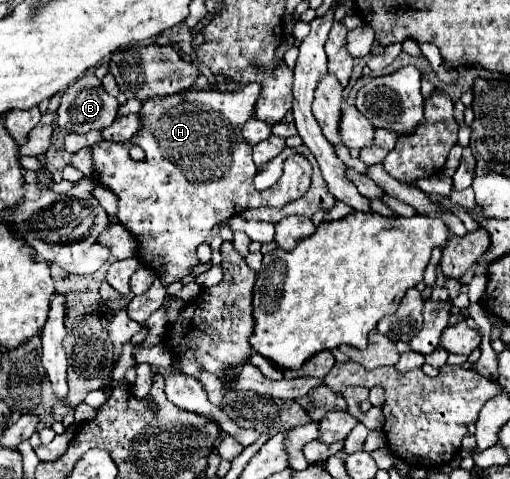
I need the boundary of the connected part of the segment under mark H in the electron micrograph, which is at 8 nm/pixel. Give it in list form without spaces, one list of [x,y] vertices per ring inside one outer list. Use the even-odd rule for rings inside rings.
[[[250,83],[238,93],[222,91],[182,91],[168,97],[154,97],[144,101],[140,109],[142,131],[126,143],[106,143],[100,141],[92,147],[92,161],[96,167],[94,177],[104,187],[118,195],[118,221],[140,241],[138,257],[144,267],[152,269],[162,277],[164,285],[180,281],[190,275],[190,269],[198,263],[196,247],[206,241],[206,235],[216,223],[230,219],[250,207],[282,207],[294,199],[300,199],[310,187],[312,165],[302,153],[294,153],[284,161],[282,177],[266,191],[254,187],[254,161],[252,147],[242,139],[242,125],[254,115],[254,103],[262,93],[260,83]],[[130,145],[140,145],[146,153],[144,161],[134,161],[128,155]]]

